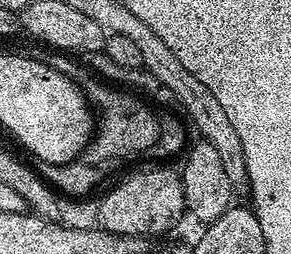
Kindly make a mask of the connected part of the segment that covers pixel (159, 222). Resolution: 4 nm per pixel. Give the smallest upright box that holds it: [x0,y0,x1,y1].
[97,165,186,235]

